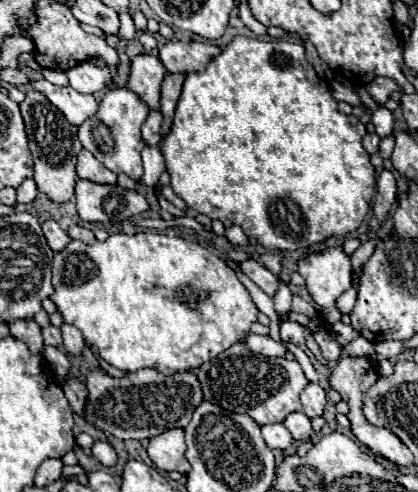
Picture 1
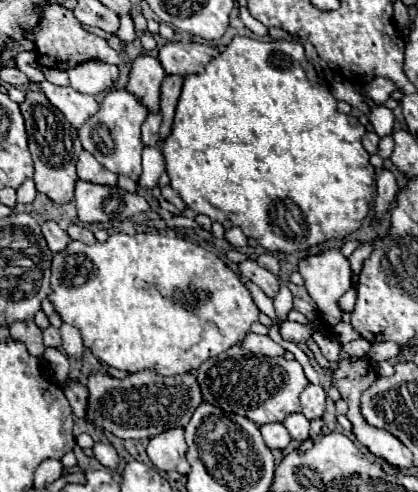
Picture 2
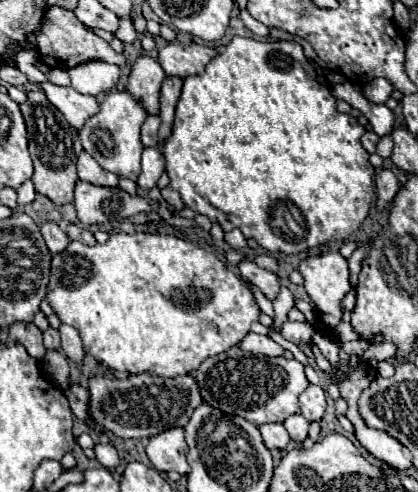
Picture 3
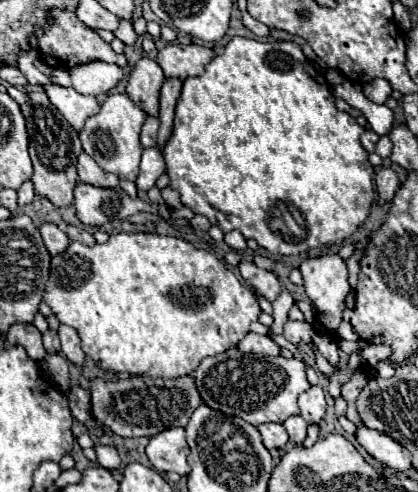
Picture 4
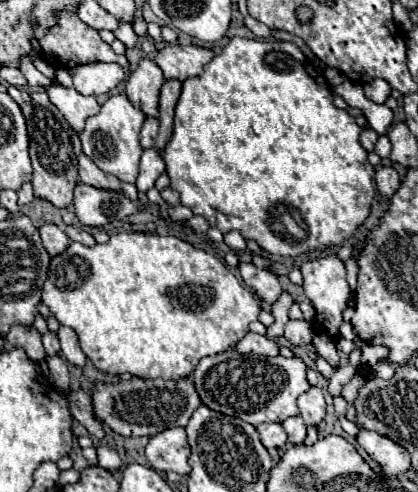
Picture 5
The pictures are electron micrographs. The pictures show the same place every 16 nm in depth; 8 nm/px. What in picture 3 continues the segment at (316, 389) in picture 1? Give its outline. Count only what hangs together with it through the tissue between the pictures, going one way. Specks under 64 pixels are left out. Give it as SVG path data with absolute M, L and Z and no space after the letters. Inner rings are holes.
M308 386L302 394L300 394L300 408L302 408L302 416L312 422L312 420L320 420L324 416L326 410L326 398L324 398L324 390L320 386Z

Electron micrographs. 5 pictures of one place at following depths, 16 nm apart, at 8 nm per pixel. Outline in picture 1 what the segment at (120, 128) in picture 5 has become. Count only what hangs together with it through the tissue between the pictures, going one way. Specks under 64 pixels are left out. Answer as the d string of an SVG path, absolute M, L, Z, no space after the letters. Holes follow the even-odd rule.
M114 88L106 90L100 108L94 116L90 116L80 128L78 128L78 138L84 148L88 148L106 168L112 172L124 172L134 180L140 180L144 174L142 168L142 158L140 152L146 146L140 126L144 124L150 108L140 100L140 96L128 88Z

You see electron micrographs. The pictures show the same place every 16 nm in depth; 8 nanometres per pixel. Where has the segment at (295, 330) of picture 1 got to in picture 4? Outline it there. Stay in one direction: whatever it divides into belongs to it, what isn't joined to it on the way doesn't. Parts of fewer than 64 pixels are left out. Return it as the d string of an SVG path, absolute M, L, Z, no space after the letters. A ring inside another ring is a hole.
M286 322L284 324L284 332L282 332L282 336L286 338L286 340L290 340L292 344L308 344L310 340L312 340L312 336L314 336L314 326L312 324L308 324L308 322Z

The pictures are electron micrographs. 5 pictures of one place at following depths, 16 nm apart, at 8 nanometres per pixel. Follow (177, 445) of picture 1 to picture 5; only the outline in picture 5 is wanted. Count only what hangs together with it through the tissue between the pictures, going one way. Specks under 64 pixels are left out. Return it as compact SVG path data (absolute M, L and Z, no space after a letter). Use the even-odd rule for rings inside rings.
M170 428L150 438L146 446L146 458L158 472L176 472L180 476L190 474L188 466L190 446L186 442L184 428Z

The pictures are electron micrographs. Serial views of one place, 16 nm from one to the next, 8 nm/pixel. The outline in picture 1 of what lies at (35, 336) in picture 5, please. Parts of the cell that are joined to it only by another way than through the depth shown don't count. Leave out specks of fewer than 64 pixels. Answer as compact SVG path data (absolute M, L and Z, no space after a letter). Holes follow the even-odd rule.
M16 320L10 324L10 334L16 336L18 340L26 342L32 352L42 352L44 342L42 342L42 328L36 324L36 320Z

